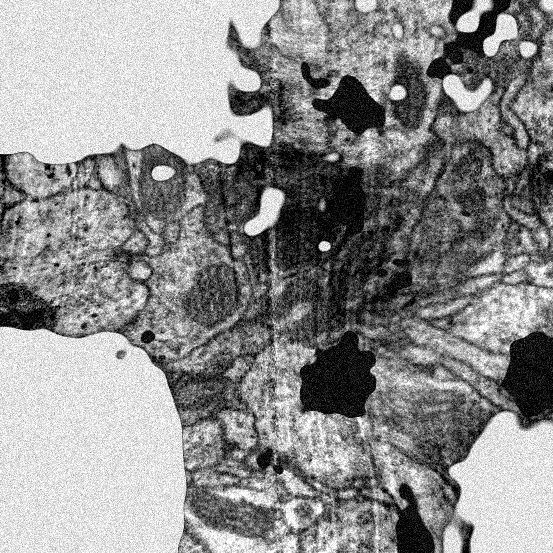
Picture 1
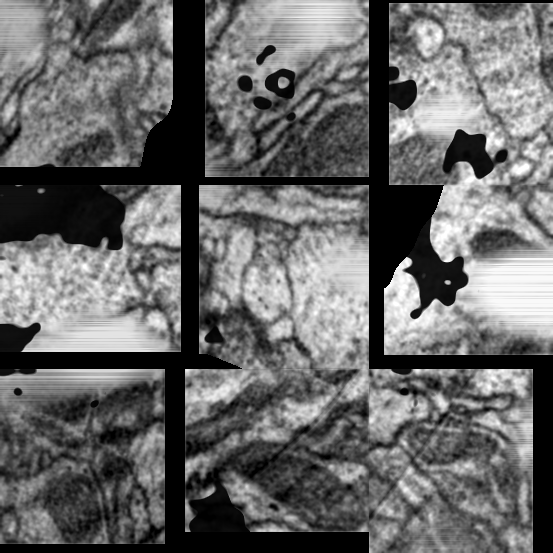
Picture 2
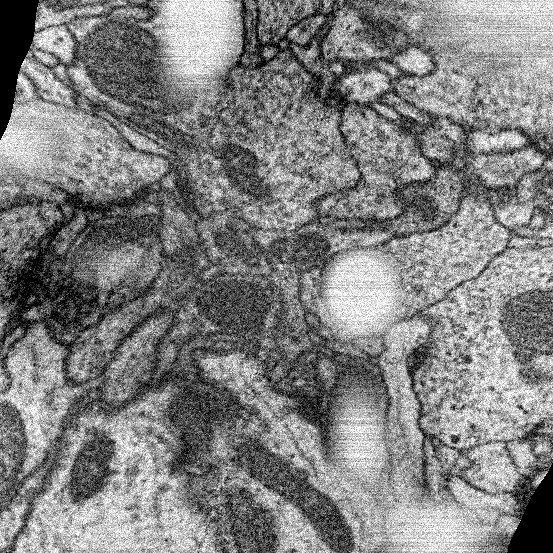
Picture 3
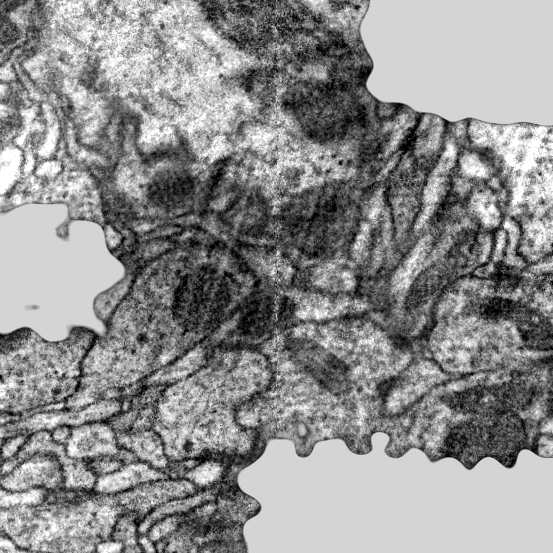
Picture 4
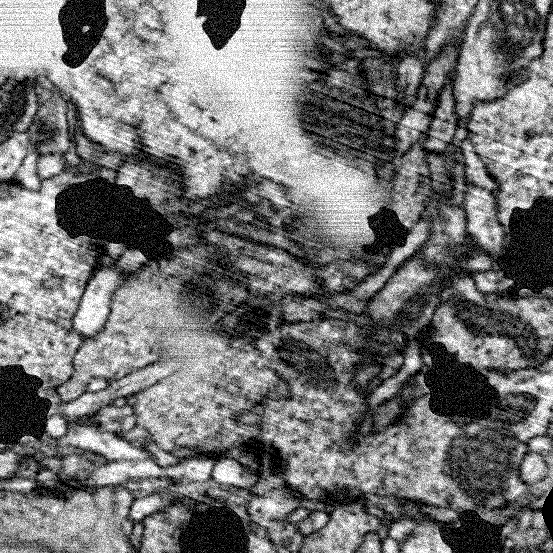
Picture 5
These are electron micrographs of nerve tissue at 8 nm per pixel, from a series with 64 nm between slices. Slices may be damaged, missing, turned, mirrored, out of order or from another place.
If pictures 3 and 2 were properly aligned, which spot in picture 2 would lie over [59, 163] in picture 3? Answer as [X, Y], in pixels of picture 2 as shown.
[250, 42]

